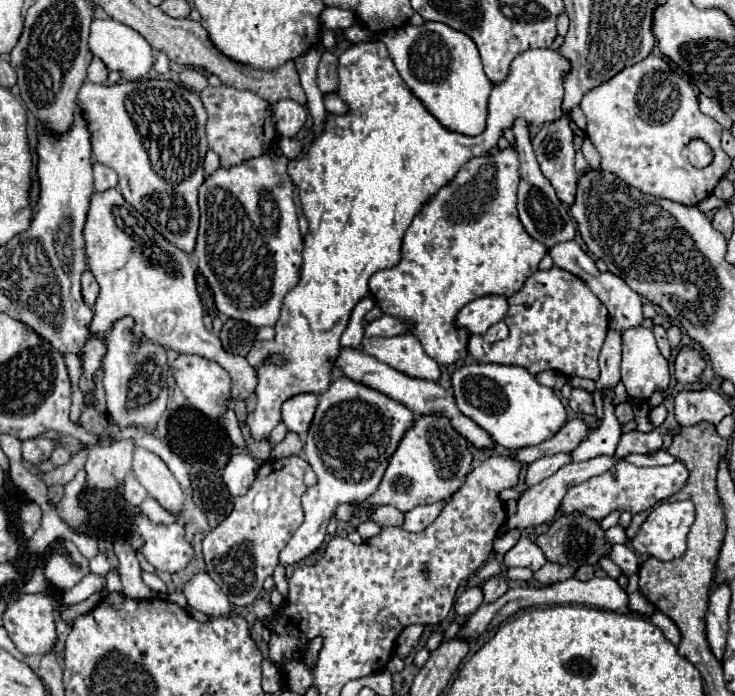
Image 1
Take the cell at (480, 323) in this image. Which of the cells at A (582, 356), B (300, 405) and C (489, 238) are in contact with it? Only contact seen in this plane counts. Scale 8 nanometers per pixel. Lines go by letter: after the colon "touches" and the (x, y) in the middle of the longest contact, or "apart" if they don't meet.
A: touches (507, 310)
B: apart
C: touches (471, 301)

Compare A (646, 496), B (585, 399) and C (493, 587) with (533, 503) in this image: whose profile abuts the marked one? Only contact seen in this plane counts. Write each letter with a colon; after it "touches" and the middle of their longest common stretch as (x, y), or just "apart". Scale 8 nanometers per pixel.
A: touches (584, 481)
B: apart
C: apart

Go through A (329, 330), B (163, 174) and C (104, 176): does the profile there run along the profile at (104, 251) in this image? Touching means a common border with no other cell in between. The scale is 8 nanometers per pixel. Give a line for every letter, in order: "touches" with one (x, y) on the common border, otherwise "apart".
A: touches (256, 372)
B: touches (151, 224)
C: touches (106, 189)

